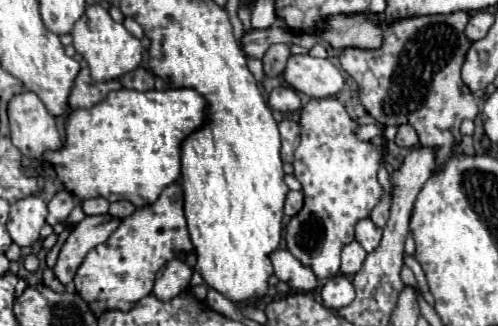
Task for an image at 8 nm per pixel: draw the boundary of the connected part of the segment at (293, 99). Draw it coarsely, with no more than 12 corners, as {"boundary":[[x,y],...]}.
{"boundary":[[290,86],[270,92],[268,104],[282,114],[300,108],[300,96]]}

